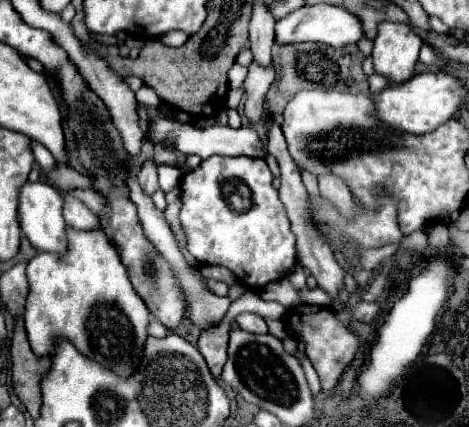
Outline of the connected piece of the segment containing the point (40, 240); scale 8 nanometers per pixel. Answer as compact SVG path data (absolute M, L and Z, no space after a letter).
M27 181L21 187L17 211L19 211L21 229L35 249L59 253L59 255L67 253L67 223L63 219L63 197L61 197L59 189L55 189L47 181L37 181L37 183Z

